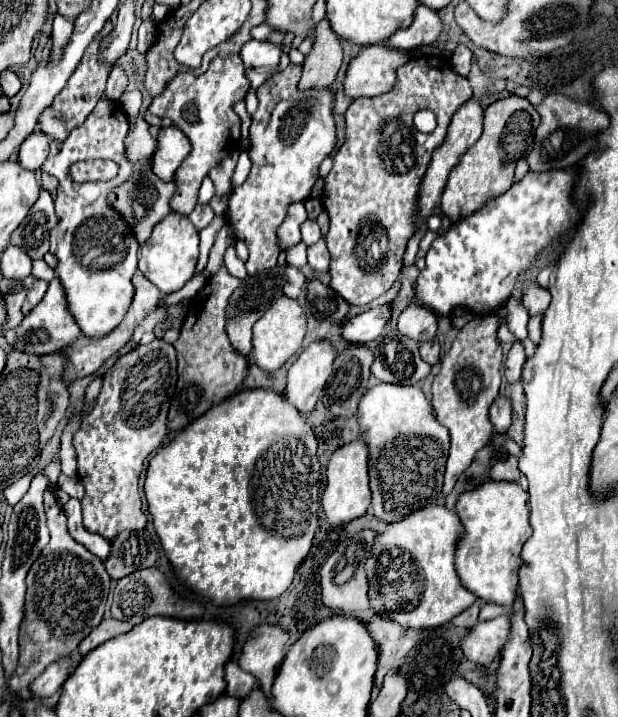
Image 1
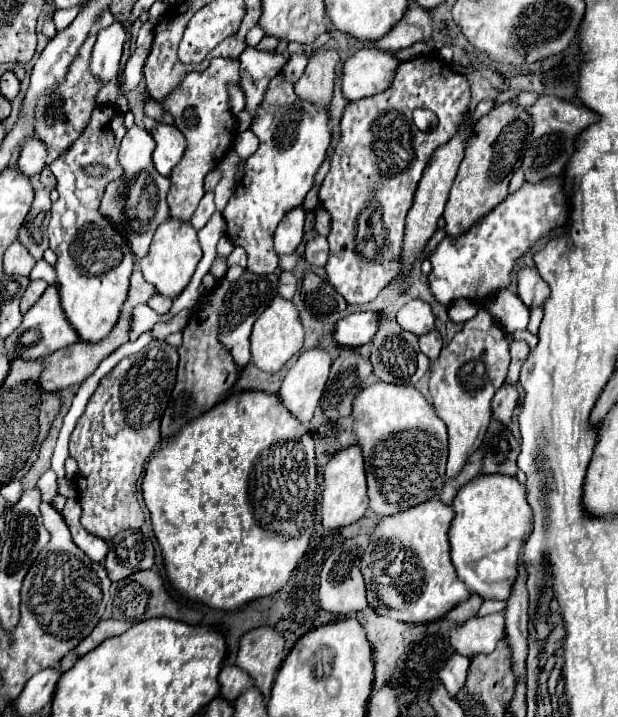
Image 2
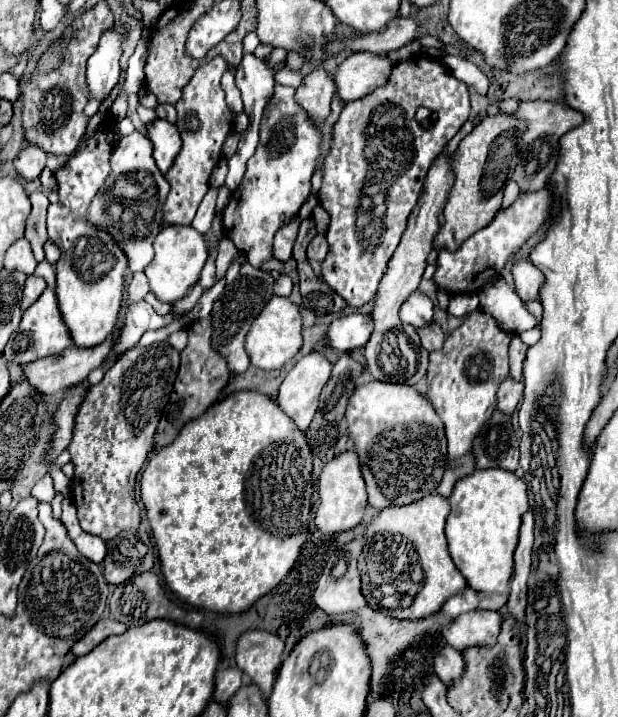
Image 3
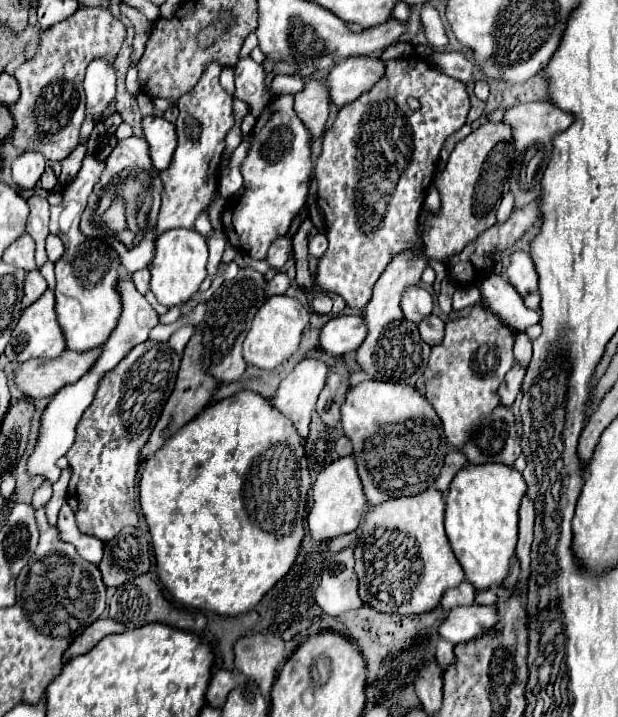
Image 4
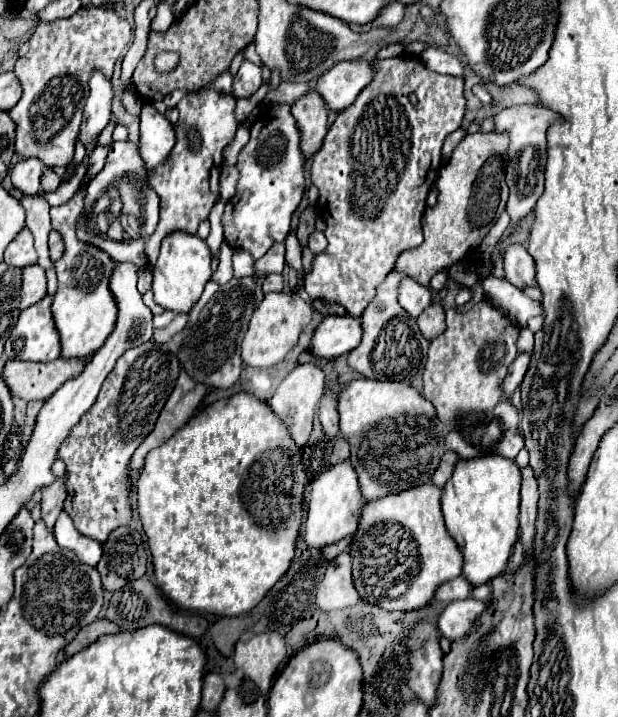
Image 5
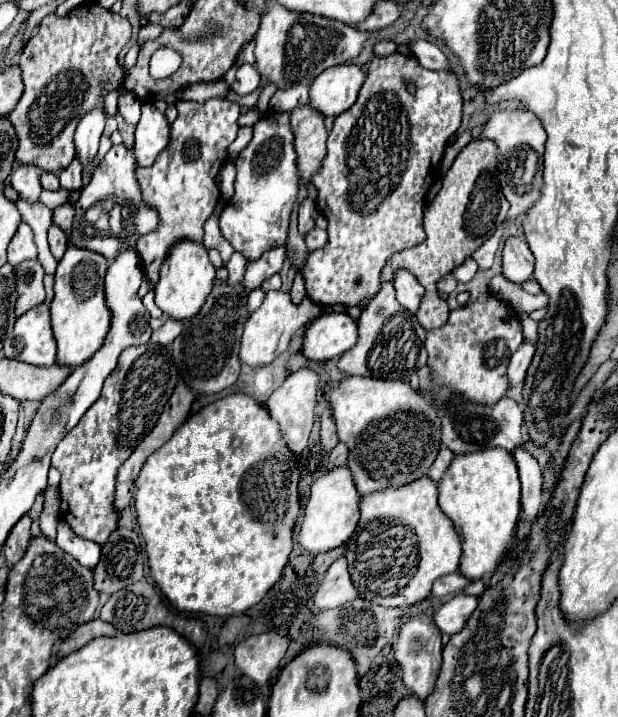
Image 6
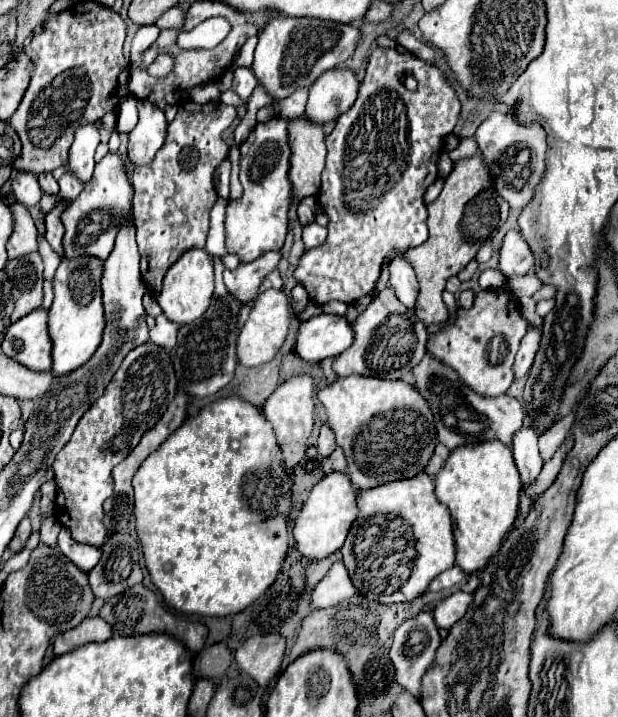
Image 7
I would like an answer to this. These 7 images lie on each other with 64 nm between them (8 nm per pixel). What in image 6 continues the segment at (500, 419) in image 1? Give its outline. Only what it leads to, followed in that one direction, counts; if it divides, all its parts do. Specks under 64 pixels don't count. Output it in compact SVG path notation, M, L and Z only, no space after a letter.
M522 342L522 346L516 350L516 354L512 354L512 360L508 364L508 384L510 386L516 386L524 380L530 360L532 360L532 344Z

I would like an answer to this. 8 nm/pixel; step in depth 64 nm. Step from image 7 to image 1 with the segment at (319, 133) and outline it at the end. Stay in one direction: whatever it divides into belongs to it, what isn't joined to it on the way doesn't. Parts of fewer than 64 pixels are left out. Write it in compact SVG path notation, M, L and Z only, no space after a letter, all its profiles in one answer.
M324 18L314 28L314 46L304 56L300 88L326 88L334 82L342 64L342 44Z

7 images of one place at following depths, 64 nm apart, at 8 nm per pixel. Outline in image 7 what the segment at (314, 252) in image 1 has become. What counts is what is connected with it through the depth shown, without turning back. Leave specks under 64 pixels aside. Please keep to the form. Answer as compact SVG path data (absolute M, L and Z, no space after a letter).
M316 222L308 224L308 226L302 228L302 238L304 238L304 244L306 244L308 250L316 248L316 246L324 244L324 240L326 240L326 228L320 226L320 224L316 224Z

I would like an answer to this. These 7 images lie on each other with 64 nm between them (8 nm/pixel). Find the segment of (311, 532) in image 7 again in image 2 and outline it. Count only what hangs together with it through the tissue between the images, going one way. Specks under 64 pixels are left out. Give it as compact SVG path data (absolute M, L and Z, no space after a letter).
M348 446L336 452L324 468L324 490L322 490L322 526L326 528L342 528L364 516L368 508L366 494L366 472L364 472L364 456L360 446Z

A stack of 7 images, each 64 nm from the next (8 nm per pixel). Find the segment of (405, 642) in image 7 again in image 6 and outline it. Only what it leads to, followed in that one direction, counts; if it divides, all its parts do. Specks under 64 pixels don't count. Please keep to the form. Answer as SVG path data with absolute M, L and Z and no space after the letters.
M418 616L402 626L398 646L396 646L396 662L402 668L402 680L404 684L420 698L426 700L432 694L436 676L440 674L440 664L442 664L442 632L436 628L434 620L428 616Z

